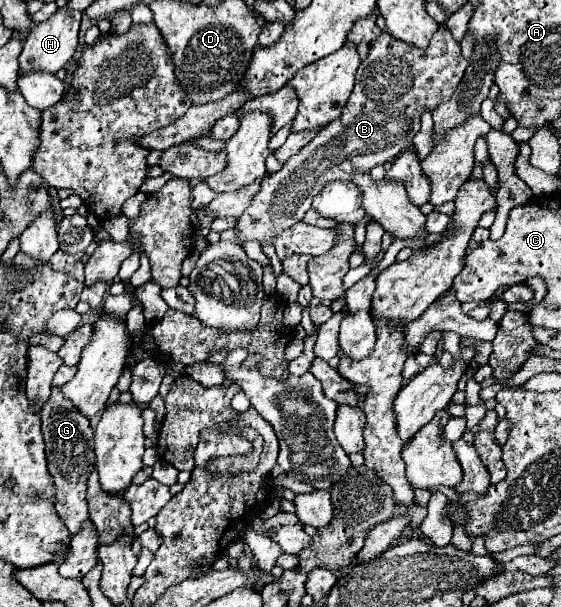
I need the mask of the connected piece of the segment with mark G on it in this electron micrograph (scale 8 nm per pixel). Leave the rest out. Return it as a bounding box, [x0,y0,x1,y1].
[42,386,94,534]

